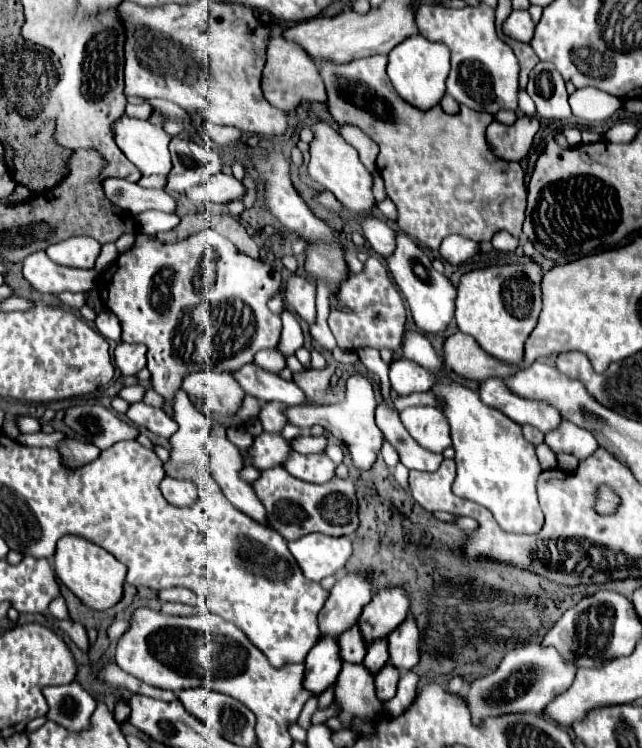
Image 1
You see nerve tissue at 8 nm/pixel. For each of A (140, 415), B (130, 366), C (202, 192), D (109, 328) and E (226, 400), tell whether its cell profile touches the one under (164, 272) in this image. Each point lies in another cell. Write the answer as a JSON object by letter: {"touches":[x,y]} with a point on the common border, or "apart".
{"A":{"touches":[166,413]},"B":{"touches":[141,343]},"C":"apart","D":{"touches":[117,319]},"E":{"touches":[204,369]}}

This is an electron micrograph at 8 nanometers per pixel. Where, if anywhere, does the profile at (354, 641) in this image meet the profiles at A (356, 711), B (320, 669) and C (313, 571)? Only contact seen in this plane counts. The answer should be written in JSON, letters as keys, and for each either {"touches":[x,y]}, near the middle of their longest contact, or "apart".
{"A":{"touches":[352,663]},"B":{"touches":[338,651]},"C":"apart"}

